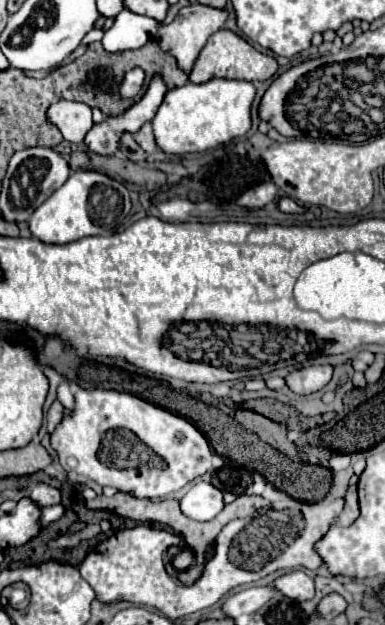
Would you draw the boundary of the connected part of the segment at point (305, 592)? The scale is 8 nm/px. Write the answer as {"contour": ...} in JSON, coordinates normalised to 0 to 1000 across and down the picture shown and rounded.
{"contour":[[[769,912],[769,915],[753,915],[753,918],[738,918],[727,925],[712,928],[712,938],[743,950],[748,957],[758,960],[810,960],[816,950],[821,950],[821,938],[816,938],[816,928],[784,915],[784,912]]]}

